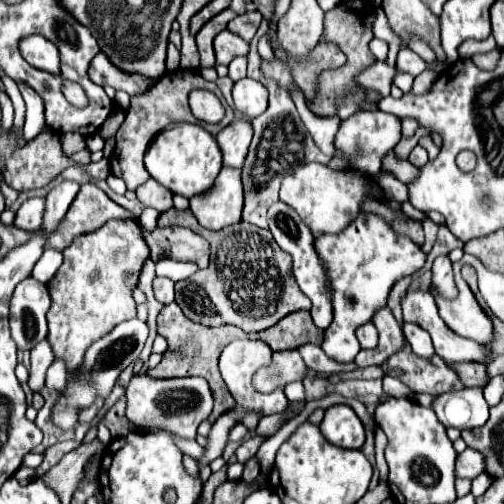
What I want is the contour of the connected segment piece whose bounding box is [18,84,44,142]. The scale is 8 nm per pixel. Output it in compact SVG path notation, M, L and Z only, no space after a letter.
M18 84L18 88L20 88L20 94L22 94L24 102L26 102L26 124L24 124L22 136L28 142L36 134L40 134L42 128L44 128L44 102L26 84Z

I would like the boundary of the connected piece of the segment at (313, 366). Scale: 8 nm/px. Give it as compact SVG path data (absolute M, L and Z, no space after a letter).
M304 344L298 348L298 352L302 354L306 366L314 372L320 372L320 374L340 374L340 372L354 370L354 364L340 364L340 362L330 360L324 354L324 350L316 344Z

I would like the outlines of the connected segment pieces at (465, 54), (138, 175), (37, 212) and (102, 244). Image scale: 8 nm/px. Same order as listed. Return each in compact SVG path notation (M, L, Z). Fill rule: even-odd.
M490 36L486 40L466 40L464 44L460 44L458 54L460 54L460 58L472 58L478 52L490 52L494 48L498 48L498 46L496 46L494 38Z
M180 68L180 70L176 70L176 72L166 72L164 76L160 76L158 84L156 84L150 92L132 98L132 106L130 106L130 110L128 110L128 114L126 114L126 120L124 120L122 128L116 132L116 148L114 148L114 154L112 154L112 158L110 158L110 168L112 168L112 172L114 172L116 176L120 176L120 178L126 182L128 190L136 190L140 184L144 184L144 182L150 178L150 174L148 174L148 170L144 168L144 162L142 162L144 152L146 152L148 144L152 142L152 138L154 138L158 132L162 132L170 122L172 122L172 124L174 124L174 122L198 124L198 126L202 126L204 130L208 130L212 136L216 136L216 134L218 134L222 128L226 128L232 120L234 120L234 112L232 112L232 108L226 104L226 100L224 100L224 96L222 96L222 92L218 90L218 86L216 86L214 82L206 82L206 80L198 74L198 70L182 70L182 68ZM194 88L210 90L210 92L214 92L214 94L220 98L220 102L222 102L224 108L226 108L226 116L222 118L222 122L218 122L218 124L206 124L206 122L200 122L200 120L196 120L196 118L192 116L190 106L188 106L188 94L190 94Z
M30 198L18 208L12 224L20 230L36 232L42 224L42 214L44 214L44 198Z
M112 220L102 228L80 234L64 250L64 262L48 282L52 306L48 310L48 342L54 358L64 360L68 376L76 372L88 344L106 336L116 324L136 318L132 290L138 284L150 250L144 244L140 228L132 220Z

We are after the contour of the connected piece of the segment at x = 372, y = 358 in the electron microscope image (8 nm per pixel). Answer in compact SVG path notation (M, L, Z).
M382 308L376 316L374 316L374 326L378 328L380 332L380 342L376 348L372 350L360 350L358 356L356 356L356 364L358 368L366 368L366 366L380 366L384 360L388 360L388 356L400 352L400 348L404 346L404 334L402 334L402 328L400 324L396 322L396 318L392 316L390 308Z

